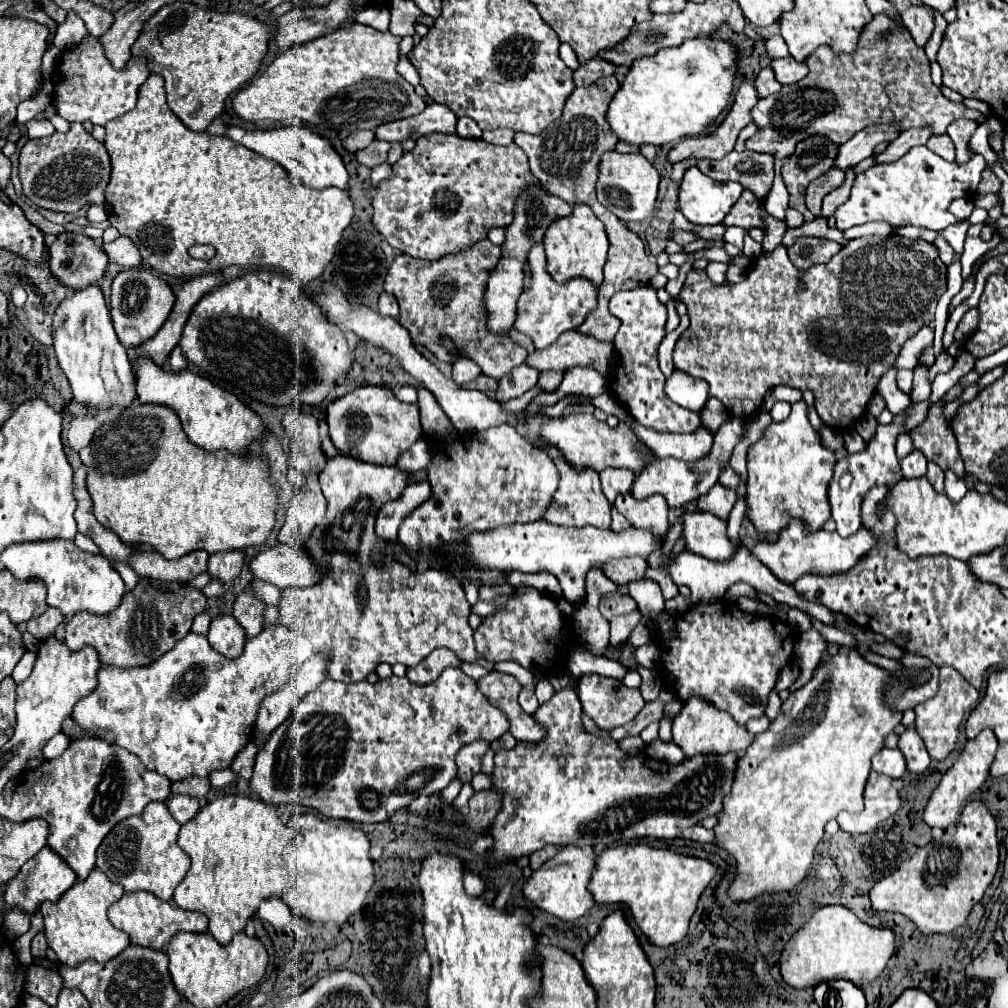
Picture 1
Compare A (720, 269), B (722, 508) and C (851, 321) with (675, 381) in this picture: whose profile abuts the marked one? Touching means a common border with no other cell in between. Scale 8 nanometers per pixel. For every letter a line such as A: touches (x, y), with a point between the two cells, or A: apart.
A: apart
B: apart
C: touches (696, 378)

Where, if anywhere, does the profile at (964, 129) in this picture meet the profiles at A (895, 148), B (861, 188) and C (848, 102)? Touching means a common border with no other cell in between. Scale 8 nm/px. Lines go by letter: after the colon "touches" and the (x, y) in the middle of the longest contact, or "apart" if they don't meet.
A: apart
B: touches (964, 162)
C: touches (961, 118)

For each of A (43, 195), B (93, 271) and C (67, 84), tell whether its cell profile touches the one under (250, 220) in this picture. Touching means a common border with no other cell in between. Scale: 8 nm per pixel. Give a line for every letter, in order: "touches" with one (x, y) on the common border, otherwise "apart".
A: touches (110, 172)
B: apart
C: touches (133, 106)

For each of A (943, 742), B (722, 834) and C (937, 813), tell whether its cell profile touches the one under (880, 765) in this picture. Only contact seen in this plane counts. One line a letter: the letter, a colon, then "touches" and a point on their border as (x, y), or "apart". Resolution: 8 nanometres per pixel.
A: apart
B: touches (873, 756)
C: apart

